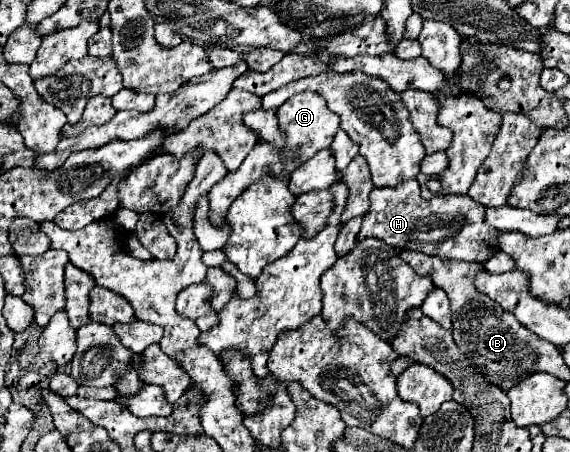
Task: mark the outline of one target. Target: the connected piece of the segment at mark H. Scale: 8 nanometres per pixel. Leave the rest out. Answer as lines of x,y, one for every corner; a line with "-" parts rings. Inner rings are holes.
415,179
403,181
399,187
375,187
369,195
371,207
363,217
359,241
375,237
391,247
411,249
443,259
459,259
469,263
485,263
499,251
497,231
483,219
483,205
475,203
469,195
445,195
423,199

